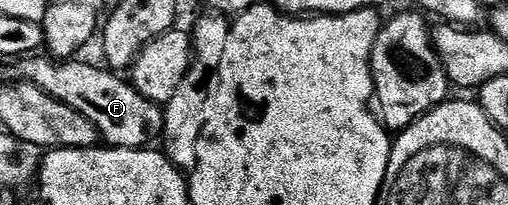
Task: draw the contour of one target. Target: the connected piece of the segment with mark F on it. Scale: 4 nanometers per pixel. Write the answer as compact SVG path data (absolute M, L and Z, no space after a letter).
M36 54L19 61L20 72L27 83L38 86L58 102L78 110L96 127L105 145L114 148L147 148L159 141L163 134L164 109L150 102L123 75L107 67L95 68L92 64L83 64L80 58L67 62Z

